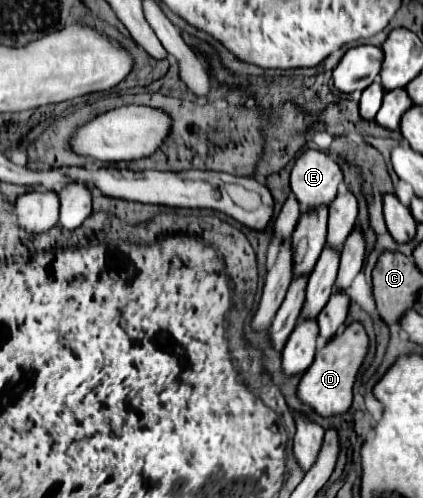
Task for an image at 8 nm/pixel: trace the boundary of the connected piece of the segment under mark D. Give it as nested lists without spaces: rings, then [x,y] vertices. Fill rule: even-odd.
[[[355,322],[345,328],[345,332],[341,334],[341,338],[337,338],[337,342],[329,342],[329,346],[323,346],[317,352],[313,366],[309,368],[309,372],[303,374],[299,382],[297,398],[305,406],[315,410],[319,416],[329,418],[329,416],[345,414],[351,408],[355,376],[359,372],[359,366],[365,354],[367,354],[367,334],[365,334],[365,328]]]

